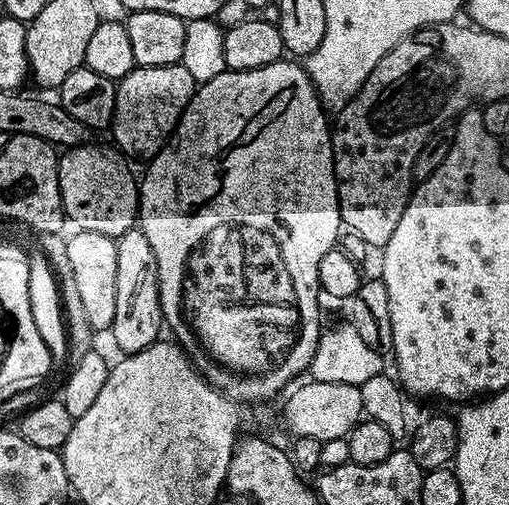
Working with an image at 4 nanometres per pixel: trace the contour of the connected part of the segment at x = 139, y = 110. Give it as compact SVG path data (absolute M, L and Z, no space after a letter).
M181 63L155 67L136 65L125 77L117 80L116 86L118 92L112 132L118 142L117 150L123 156L131 155L134 159L149 161L166 146L166 140L173 135L180 117L190 104L190 98L196 90L192 73L188 73L188 69L184 69Z

